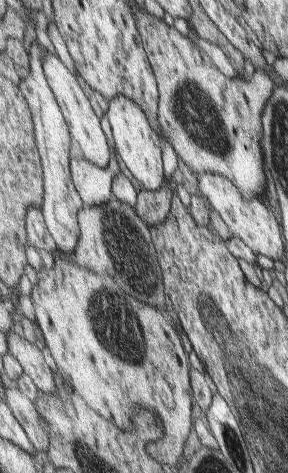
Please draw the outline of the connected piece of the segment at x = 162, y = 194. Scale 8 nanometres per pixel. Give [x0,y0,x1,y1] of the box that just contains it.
[137,185,174,229]

